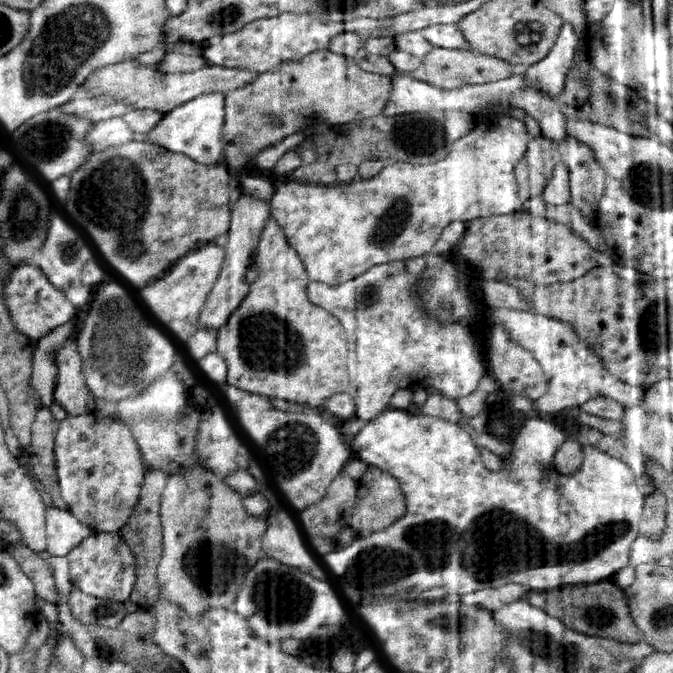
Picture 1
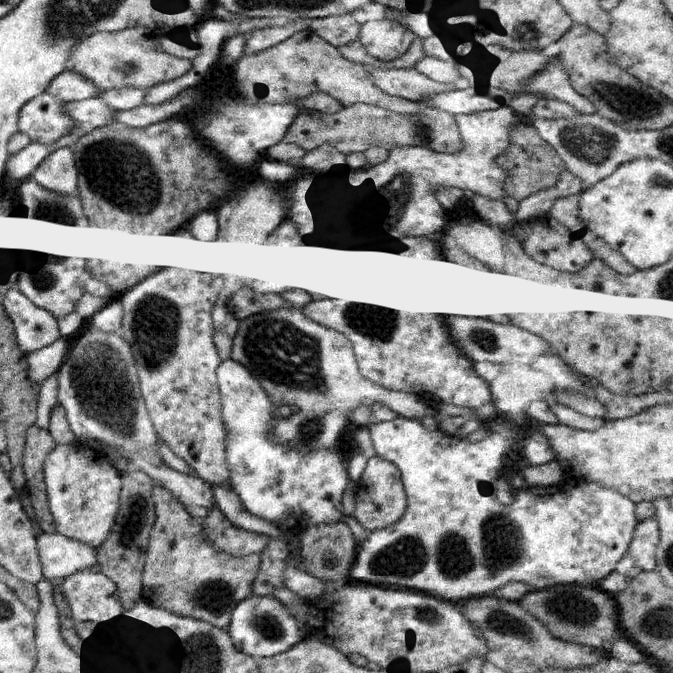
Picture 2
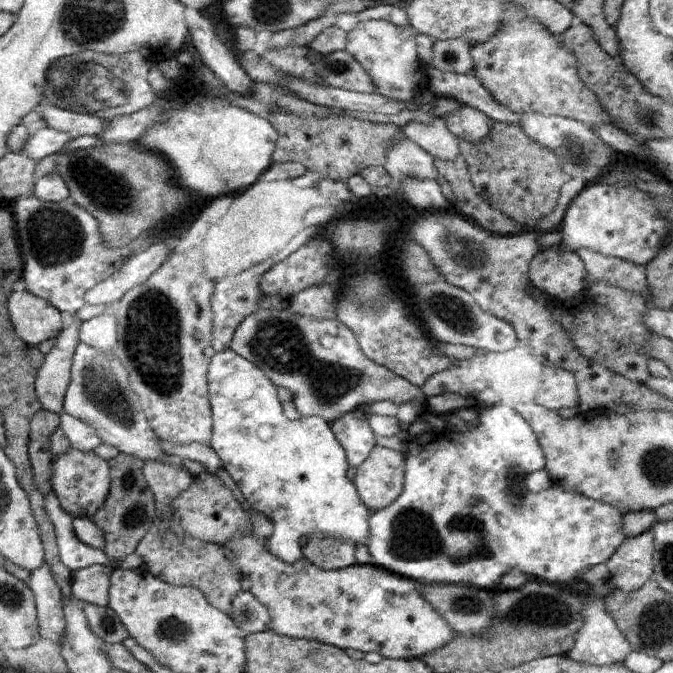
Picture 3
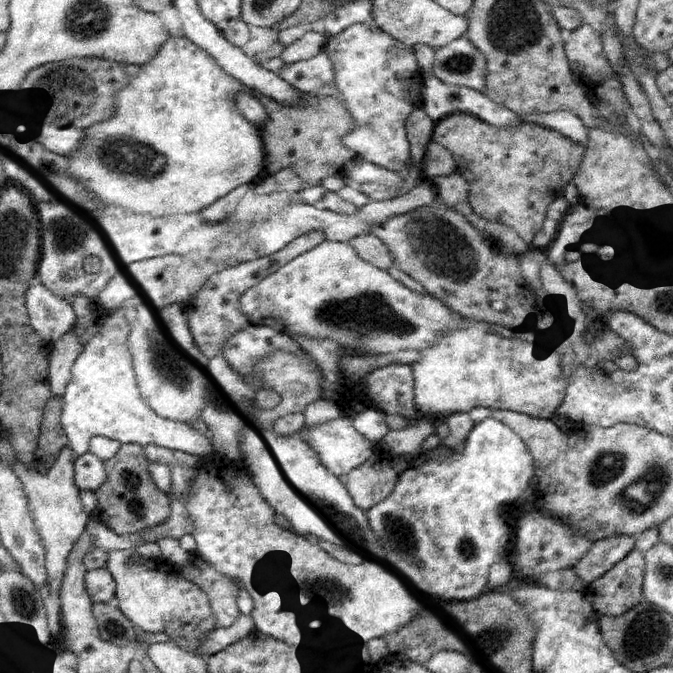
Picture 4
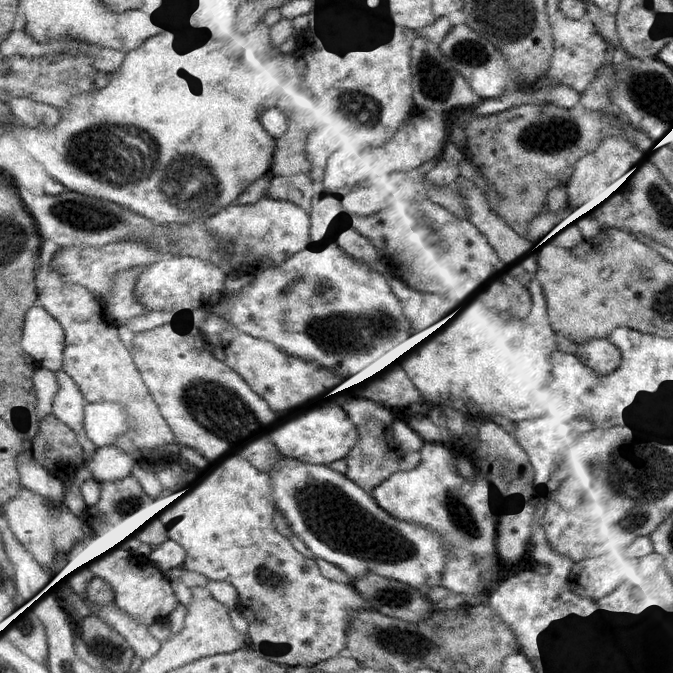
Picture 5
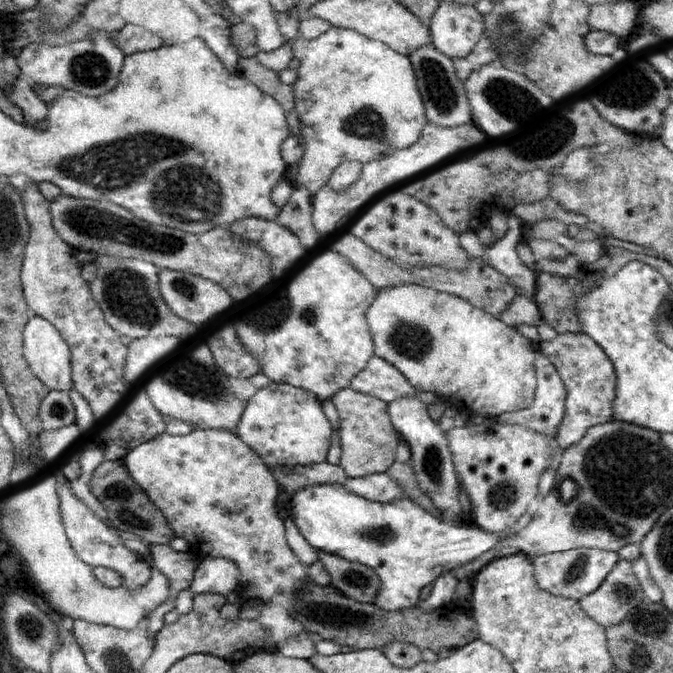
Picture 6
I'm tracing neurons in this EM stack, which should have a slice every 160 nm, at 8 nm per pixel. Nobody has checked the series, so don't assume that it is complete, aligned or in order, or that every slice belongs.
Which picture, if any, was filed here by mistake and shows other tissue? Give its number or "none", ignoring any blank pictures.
none

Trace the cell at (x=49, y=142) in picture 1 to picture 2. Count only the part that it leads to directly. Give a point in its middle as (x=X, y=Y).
(x=45, y=120)

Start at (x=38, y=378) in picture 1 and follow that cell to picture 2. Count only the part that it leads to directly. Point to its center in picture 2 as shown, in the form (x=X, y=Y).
(x=43, y=363)

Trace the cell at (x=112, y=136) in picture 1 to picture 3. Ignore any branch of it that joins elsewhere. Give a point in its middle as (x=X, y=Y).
(x=50, y=141)

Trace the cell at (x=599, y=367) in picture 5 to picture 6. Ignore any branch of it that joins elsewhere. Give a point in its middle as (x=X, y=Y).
(x=590, y=378)

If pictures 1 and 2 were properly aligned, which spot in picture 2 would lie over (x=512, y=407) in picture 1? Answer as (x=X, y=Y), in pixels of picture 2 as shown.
(x=517, y=414)

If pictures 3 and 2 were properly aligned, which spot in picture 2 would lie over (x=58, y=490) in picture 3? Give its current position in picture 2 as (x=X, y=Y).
(x=56, y=507)

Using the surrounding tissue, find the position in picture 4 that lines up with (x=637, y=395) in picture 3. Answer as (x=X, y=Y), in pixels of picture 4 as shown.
(x=634, y=397)

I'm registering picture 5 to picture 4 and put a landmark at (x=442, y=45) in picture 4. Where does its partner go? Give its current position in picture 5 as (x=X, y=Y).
(x=438, y=28)

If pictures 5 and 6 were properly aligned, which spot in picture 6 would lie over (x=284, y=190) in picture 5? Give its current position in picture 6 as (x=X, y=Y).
(x=293, y=205)

